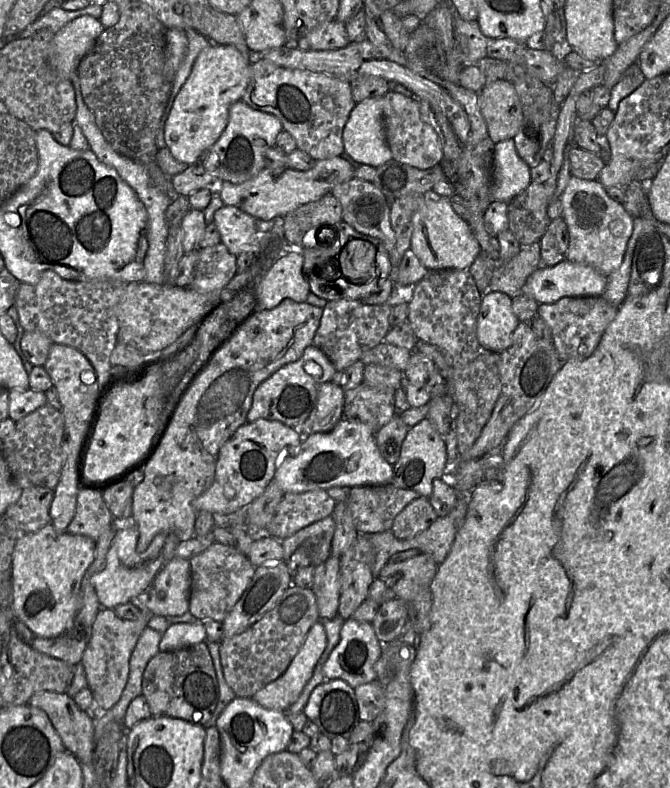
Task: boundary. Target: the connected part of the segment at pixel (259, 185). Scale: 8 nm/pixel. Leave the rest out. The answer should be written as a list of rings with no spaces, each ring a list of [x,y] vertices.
[[[341,156],[316,160],[314,166],[308,170],[264,168],[243,183],[223,181],[219,194],[225,205],[237,207],[257,220],[272,220],[283,218],[298,207],[329,194],[336,185],[354,178],[354,170],[355,167]]]

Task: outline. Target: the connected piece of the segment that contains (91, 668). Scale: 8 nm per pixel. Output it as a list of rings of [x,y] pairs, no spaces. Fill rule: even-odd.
[[[101,608],[98,611],[80,663],[84,667],[88,687],[93,692],[95,706],[99,709],[109,710],[121,698],[129,677],[131,654],[153,615],[146,609],[141,611],[141,616],[137,620],[128,621],[119,618],[114,609]]]

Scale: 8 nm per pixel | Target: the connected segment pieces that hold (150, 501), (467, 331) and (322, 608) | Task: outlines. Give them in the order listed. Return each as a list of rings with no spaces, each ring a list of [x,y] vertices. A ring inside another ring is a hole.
[[[285,299],[275,308],[258,310],[250,319],[233,328],[225,343],[193,373],[193,380],[170,421],[159,449],[144,470],[142,482],[133,488],[131,518],[139,531],[138,552],[143,552],[161,532],[174,534],[180,542],[194,536],[194,501],[213,483],[220,448],[247,422],[257,387],[284,365],[299,360],[305,348],[313,344],[322,315],[323,308],[291,299]]]
[[[468,269],[429,270],[412,290],[407,321],[411,324],[417,340],[441,348],[450,357],[453,366],[465,366],[483,350],[476,331],[482,296]]]
[[[330,554],[321,564],[315,566],[312,590],[316,596],[320,619],[333,619],[338,615],[340,597],[340,558]]]

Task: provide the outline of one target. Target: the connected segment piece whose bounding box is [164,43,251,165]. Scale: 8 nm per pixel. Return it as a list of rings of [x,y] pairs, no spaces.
[[[211,43],[198,56],[190,76],[176,96],[171,111],[165,122],[164,138],[173,157],[179,162],[192,165],[198,161],[201,153],[214,144],[228,123],[230,106],[242,100],[242,96],[250,81],[251,62],[248,57],[231,45],[216,45]]]

